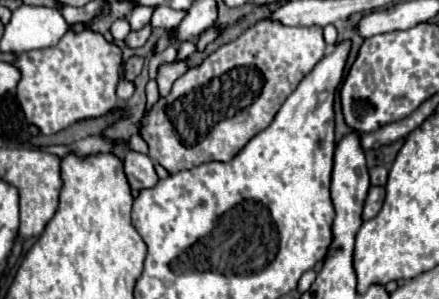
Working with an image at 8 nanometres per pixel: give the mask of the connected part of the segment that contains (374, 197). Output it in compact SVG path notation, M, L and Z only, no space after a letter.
M372 186L368 190L368 196L366 196L366 202L364 202L364 210L362 210L362 220L370 220L380 212L380 208L384 204L384 196L386 196L384 188Z

